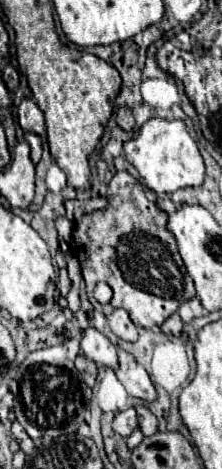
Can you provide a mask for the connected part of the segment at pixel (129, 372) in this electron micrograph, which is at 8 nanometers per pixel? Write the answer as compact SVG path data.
M119 349L119 369L117 369L117 379L123 383L129 395L151 403L157 399L157 391L149 379L149 373L145 371L143 365L139 365L133 355L127 351Z

